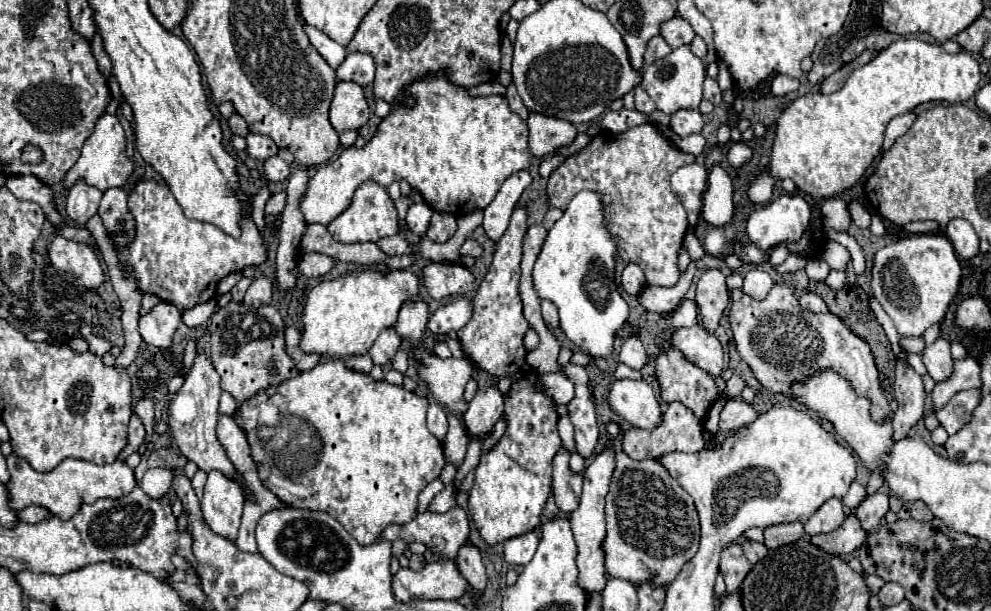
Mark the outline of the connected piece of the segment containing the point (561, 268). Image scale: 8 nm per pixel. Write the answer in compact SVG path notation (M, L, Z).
M583 190L579 192L571 202L569 208L563 212L563 218L555 222L555 226L549 230L545 244L537 256L537 262L533 266L531 278L535 292L543 298L553 302L559 308L559 318L561 318L561 330L565 336L579 346L585 354L591 358L603 358L609 360L613 354L613 342L617 338L617 332L629 318L629 306L621 298L613 272L615 272L615 244L603 226L603 204L601 204L601 194Z

